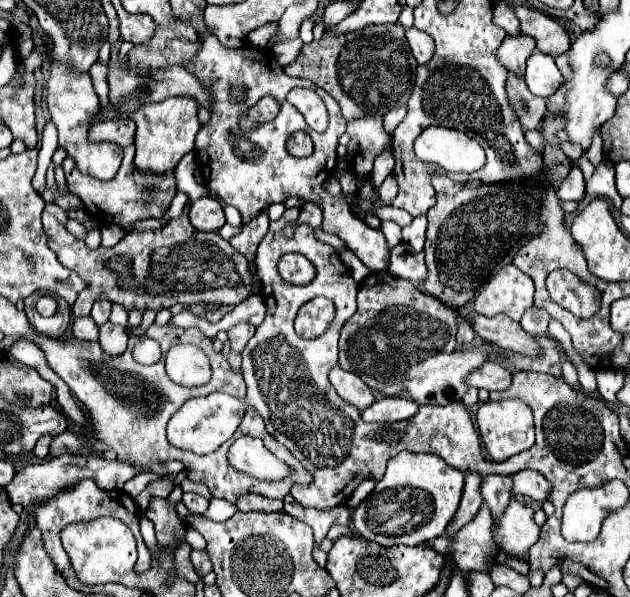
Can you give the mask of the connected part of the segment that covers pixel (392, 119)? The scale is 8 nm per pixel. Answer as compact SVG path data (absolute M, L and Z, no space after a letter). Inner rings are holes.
M404 104L404 106L394 108L392 112L388 112L388 114L384 116L384 128L386 128L386 130L390 130L390 134L392 134L392 132L394 132L394 128L404 120L404 116L406 116L406 104Z

